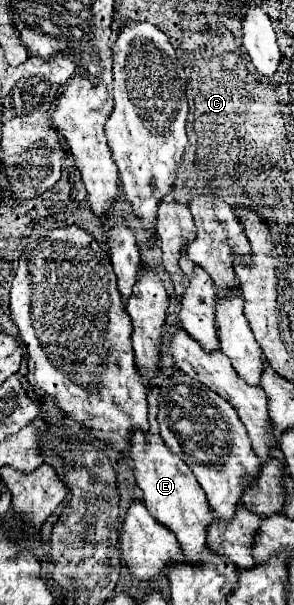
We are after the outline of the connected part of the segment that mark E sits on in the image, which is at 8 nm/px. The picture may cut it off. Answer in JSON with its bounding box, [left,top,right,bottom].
[130,430,214,560]

